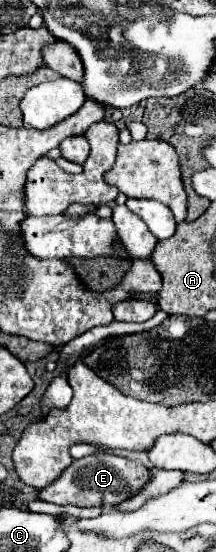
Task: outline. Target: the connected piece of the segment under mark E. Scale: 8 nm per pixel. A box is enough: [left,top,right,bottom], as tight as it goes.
[38,452,150,506]

